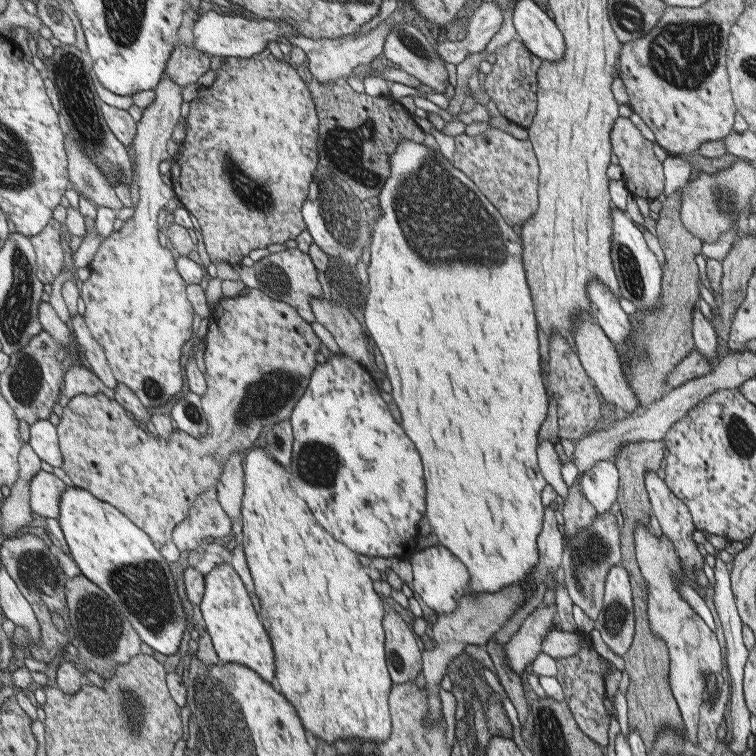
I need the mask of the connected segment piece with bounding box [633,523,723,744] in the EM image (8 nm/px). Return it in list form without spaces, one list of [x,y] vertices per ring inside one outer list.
[[[639,523],[634,528],[634,553],[638,569],[646,584],[646,618],[651,634],[666,644],[668,664],[668,685],[676,700],[684,724],[685,738],[696,744],[699,705],[705,700],[705,676],[717,674],[723,668],[721,650],[713,633],[681,598],[673,580],[683,582],[684,570],[670,540],[661,535],[655,537],[647,526]]]

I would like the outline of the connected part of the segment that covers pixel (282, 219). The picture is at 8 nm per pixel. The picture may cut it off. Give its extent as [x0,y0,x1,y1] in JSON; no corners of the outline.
[169,49,317,266]

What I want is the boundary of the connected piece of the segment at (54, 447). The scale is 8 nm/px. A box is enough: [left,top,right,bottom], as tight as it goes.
[29,420,64,467]

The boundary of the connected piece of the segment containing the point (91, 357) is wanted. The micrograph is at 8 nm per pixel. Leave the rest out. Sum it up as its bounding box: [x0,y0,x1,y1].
[71,315,118,390]

